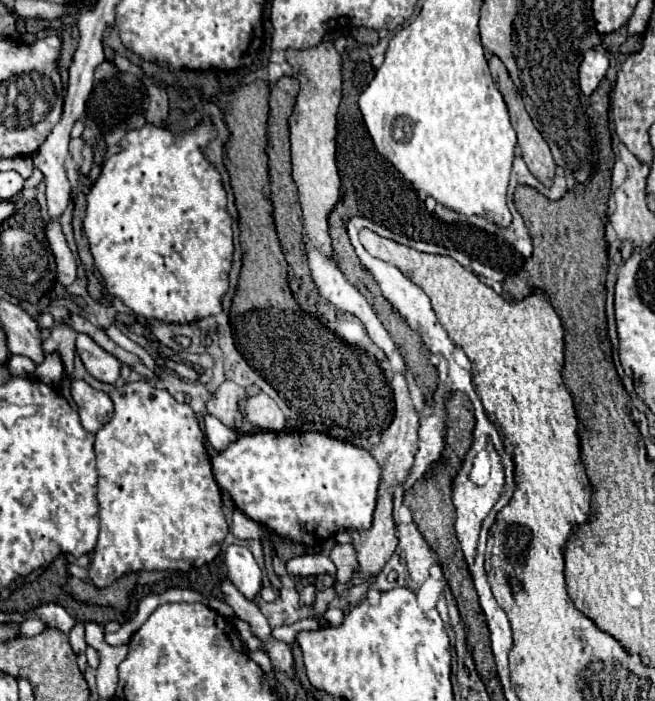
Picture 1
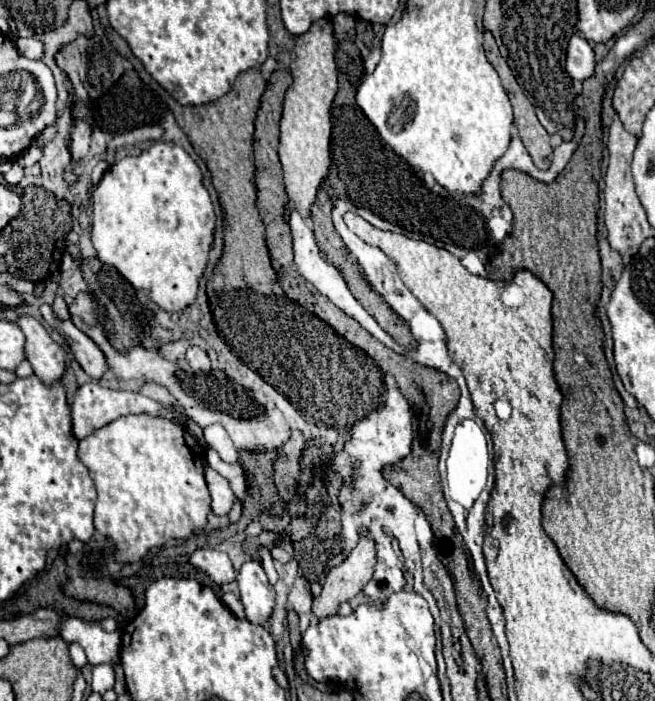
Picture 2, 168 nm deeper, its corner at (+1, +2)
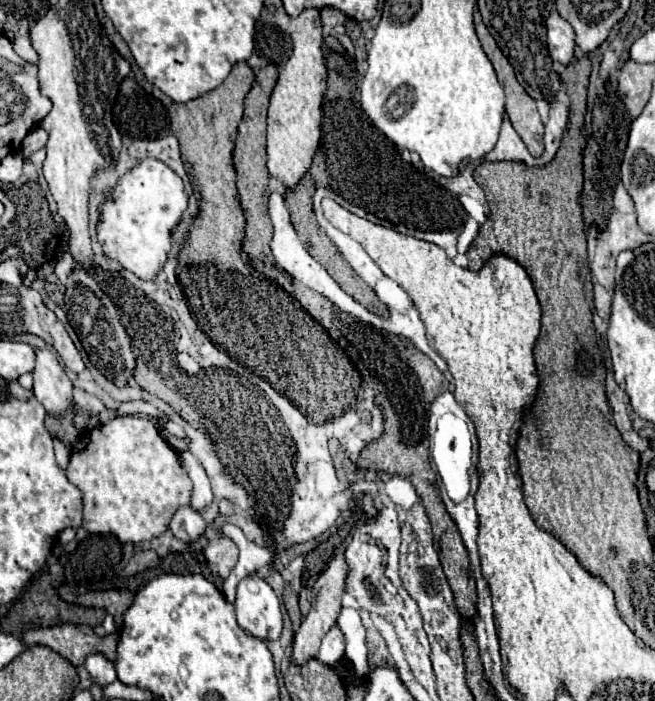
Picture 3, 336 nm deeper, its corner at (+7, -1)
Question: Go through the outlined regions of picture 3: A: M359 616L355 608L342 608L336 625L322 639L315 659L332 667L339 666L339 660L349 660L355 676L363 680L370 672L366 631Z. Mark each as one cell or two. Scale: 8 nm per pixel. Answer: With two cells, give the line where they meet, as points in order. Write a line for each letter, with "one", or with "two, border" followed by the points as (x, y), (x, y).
A: two, border (336, 625), (344, 638), (344, 659)

